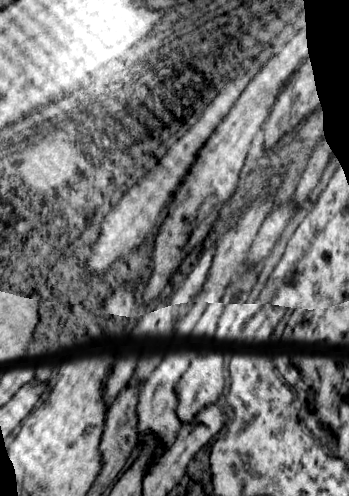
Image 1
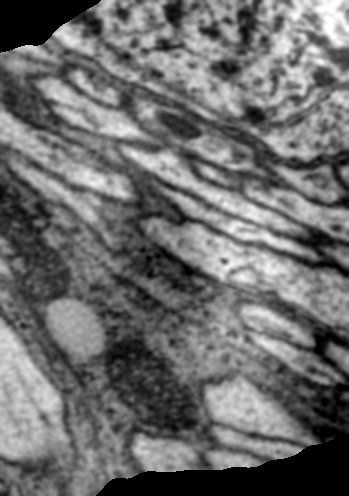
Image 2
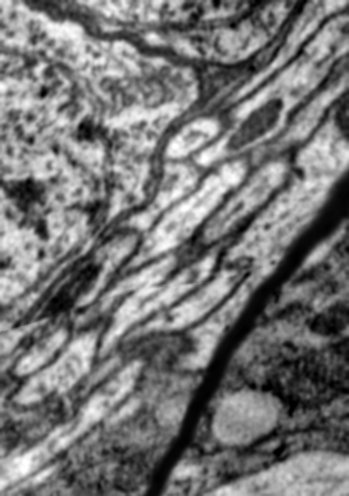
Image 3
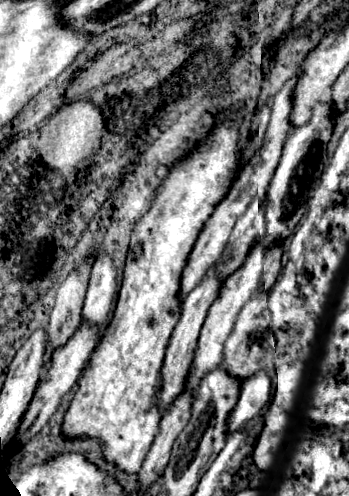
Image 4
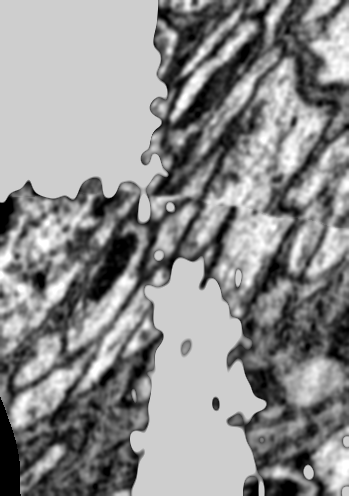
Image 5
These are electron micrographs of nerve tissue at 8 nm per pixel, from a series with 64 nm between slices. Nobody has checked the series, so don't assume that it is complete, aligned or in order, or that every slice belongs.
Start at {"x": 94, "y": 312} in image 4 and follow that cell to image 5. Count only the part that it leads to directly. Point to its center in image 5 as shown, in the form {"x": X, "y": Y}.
{"x": 308, "y": 239}

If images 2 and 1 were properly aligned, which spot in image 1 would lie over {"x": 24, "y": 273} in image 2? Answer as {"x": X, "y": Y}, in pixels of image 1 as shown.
{"x": 105, "y": 120}

